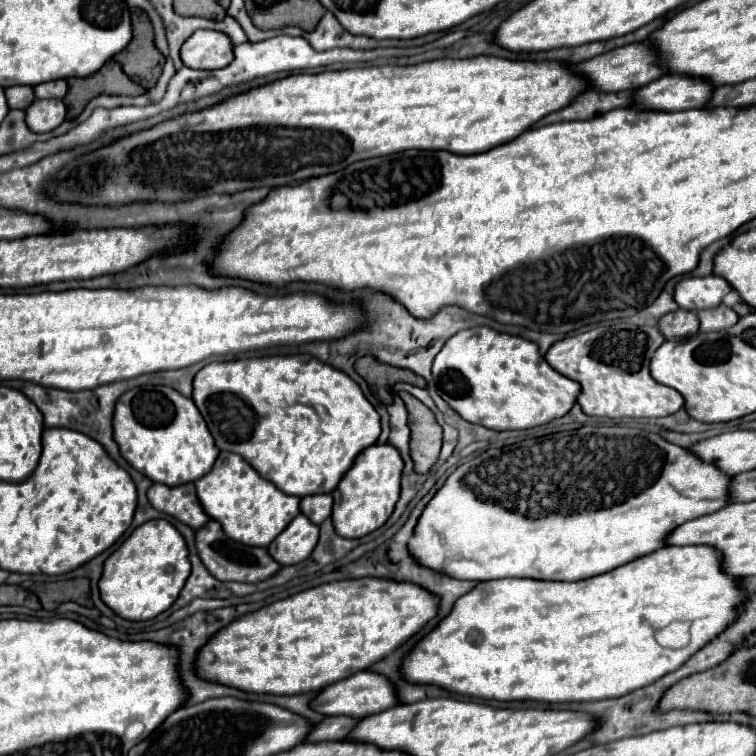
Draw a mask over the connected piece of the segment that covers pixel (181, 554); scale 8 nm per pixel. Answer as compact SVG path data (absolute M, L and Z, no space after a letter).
M155 519L139 525L107 559L99 579L103 603L119 617L129 621L147 621L173 605L191 573L187 563L187 545L181 533L167 521Z

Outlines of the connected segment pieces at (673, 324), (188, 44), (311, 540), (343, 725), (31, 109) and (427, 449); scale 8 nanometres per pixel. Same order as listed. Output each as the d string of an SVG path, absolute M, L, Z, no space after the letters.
M677 309L671 315L665 315L659 321L659 331L665 335L665 339L683 339L691 337L699 331L699 319L695 311Z
M199 29L181 45L183 65L191 69L223 69L231 63L231 41L219 31Z
M299 513L285 531L267 547L269 555L279 565L297 565L305 561L315 549L319 539L319 527Z
M325 717L321 723L317 723L309 735L305 737L307 743L319 743L319 741L337 741L335 737L347 737L347 733L353 729L353 725L359 719L353 717Z
M35 99L25 109L25 123L35 133L47 133L59 127L65 119L65 105L61 99Z
M399 391L399 397L403 399L405 409L407 409L407 419L409 419L409 429L411 429L409 449L411 449L411 459L415 463L415 471L429 473L431 465L439 457L443 429L437 425L433 413L413 395Z

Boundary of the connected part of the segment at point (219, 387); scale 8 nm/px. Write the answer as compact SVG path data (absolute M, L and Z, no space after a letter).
M311 355L241 357L235 361L209 363L193 379L193 401L219 451L241 455L261 477L277 485L283 493L295 497L331 493L351 467L353 459L363 449L377 443L381 433L379 415L363 397L359 385L343 371L333 369Z

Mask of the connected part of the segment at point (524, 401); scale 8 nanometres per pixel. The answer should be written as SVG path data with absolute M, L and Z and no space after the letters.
M473 327L455 333L433 361L439 397L465 421L493 431L531 429L571 411L581 385L557 373L533 341L499 333L491 327Z

